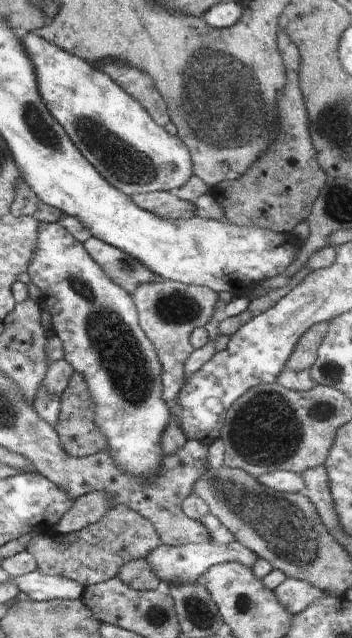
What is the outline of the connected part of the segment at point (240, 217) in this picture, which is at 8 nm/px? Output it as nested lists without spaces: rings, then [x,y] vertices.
[[[285,31],[278,32],[277,47],[281,61],[285,65],[285,77],[287,83],[285,87],[277,93],[277,115],[279,115],[279,133],[275,135],[271,149],[261,157],[259,163],[255,163],[245,171],[245,173],[236,180],[230,182],[219,182],[212,186],[212,195],[215,197],[219,207],[223,209],[223,213],[227,213],[226,220],[235,225],[247,225],[247,227],[265,227],[271,229],[275,233],[291,233],[296,225],[301,221],[305,221],[311,213],[313,201],[317,199],[319,191],[323,189],[323,185],[327,183],[328,175],[321,169],[318,161],[317,153],[313,149],[309,137],[309,118],[308,111],[301,97],[300,85],[298,82],[299,71],[301,69],[301,54],[298,45],[295,45],[289,39],[289,35]]]

